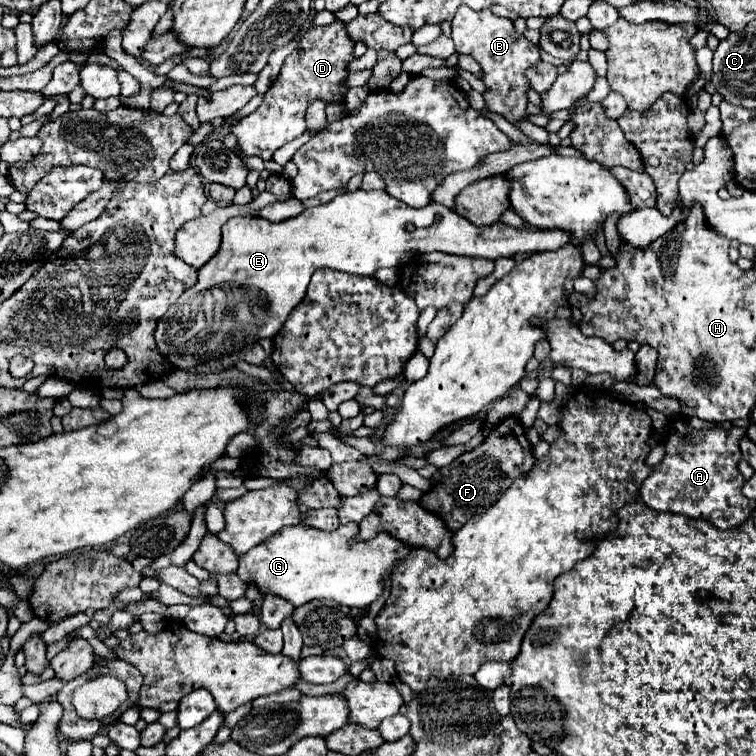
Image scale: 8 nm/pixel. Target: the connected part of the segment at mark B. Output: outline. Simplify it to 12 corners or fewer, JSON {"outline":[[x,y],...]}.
{"outline":[[460,6],[458,54],[482,68],[484,102],[528,122],[528,78],[542,56],[512,20]]}

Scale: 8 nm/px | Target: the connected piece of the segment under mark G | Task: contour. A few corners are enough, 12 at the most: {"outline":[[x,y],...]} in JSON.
{"outline":[[284,528],[240,556],[236,574],[296,608],[378,600],[412,548]]}

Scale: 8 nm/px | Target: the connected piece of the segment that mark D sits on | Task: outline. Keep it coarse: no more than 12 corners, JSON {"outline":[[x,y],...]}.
{"outline":[[310,26],[232,128],[270,160],[306,132],[310,102],[344,102],[354,40]]}

